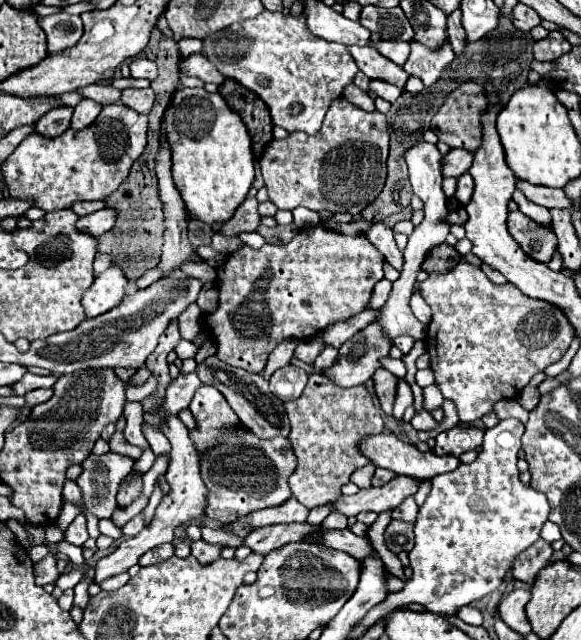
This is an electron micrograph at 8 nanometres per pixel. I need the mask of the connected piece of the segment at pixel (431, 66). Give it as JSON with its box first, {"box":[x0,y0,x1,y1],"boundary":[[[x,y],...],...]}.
{"box":[403,42,455,88],"boundary":[[[411,42],[411,56],[403,68],[409,75],[419,78],[425,84],[425,88],[431,88],[453,62],[453,58],[455,54],[449,42],[439,50],[429,50],[423,44]]]}

